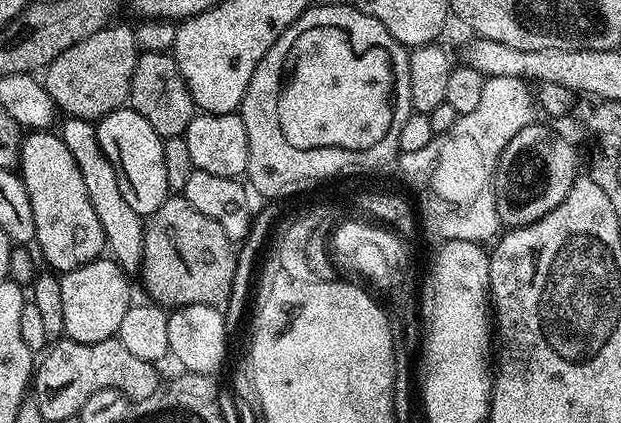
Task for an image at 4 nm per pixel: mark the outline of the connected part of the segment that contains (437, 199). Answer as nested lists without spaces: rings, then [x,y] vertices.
[[[494,77],[493,79],[485,78],[484,88],[482,89],[482,97],[478,106],[470,113],[459,116],[457,118],[454,129],[450,129],[445,135],[441,135],[430,141],[430,145],[426,145],[426,149],[417,149],[415,153],[403,153],[399,156],[398,164],[404,170],[404,175],[408,178],[408,183],[416,191],[428,190],[428,195],[432,199],[428,199],[424,203],[424,223],[422,219],[422,227],[429,231],[436,238],[436,241],[449,239],[474,239],[477,241],[489,241],[497,238],[498,232],[501,230],[502,224],[498,213],[496,212],[496,198],[494,197],[494,189],[492,188],[492,180],[496,169],[496,163],[500,160],[502,149],[506,149],[506,145],[510,141],[510,137],[514,137],[514,133],[518,133],[522,128],[530,126],[531,123],[537,122],[538,107],[534,102],[534,95],[528,92],[529,84],[523,79],[515,79],[514,77]]]

